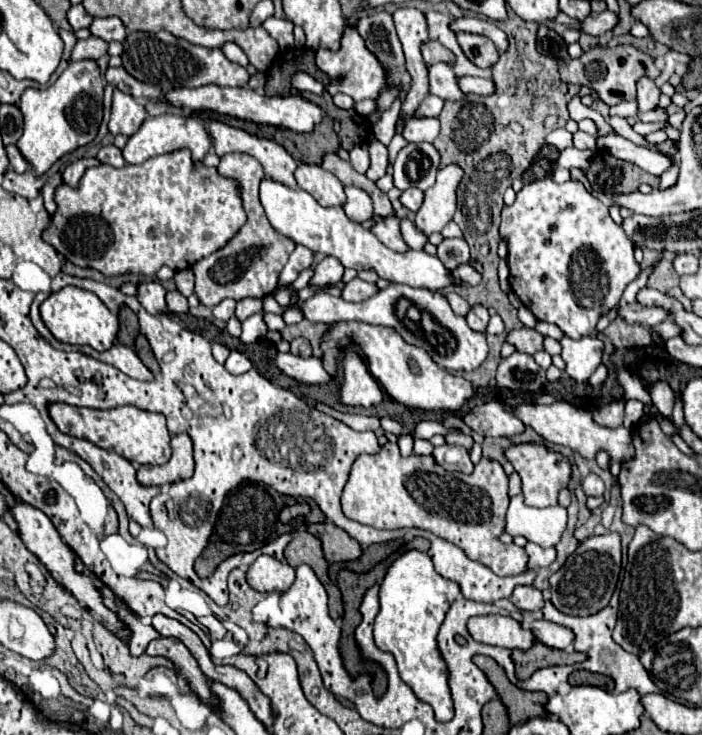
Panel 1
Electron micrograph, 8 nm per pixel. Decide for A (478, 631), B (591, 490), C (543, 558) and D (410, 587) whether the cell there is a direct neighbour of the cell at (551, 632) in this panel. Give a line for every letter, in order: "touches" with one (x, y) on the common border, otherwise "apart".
A: touches (528, 630)
B: apart
C: apart
D: apart

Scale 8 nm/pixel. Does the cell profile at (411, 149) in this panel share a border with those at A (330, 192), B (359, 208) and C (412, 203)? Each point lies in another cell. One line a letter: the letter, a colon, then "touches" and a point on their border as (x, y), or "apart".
A: apart
B: apart
C: touches (414, 187)

